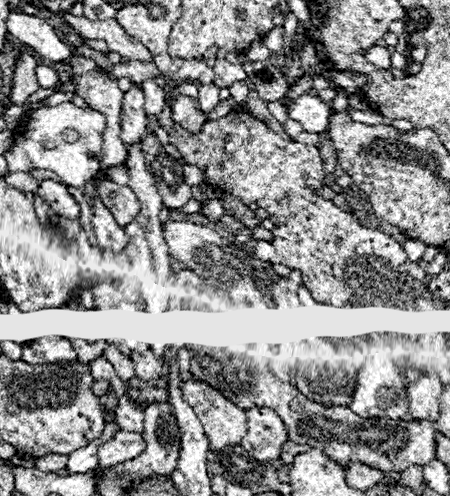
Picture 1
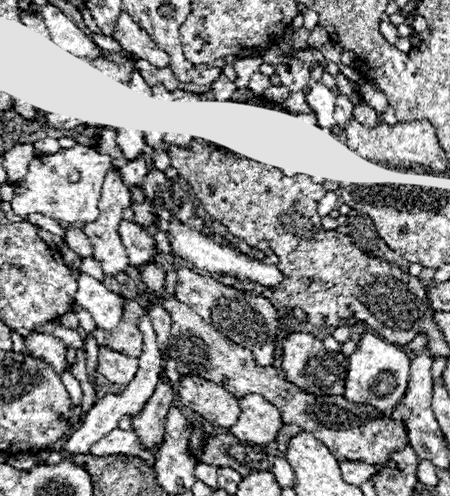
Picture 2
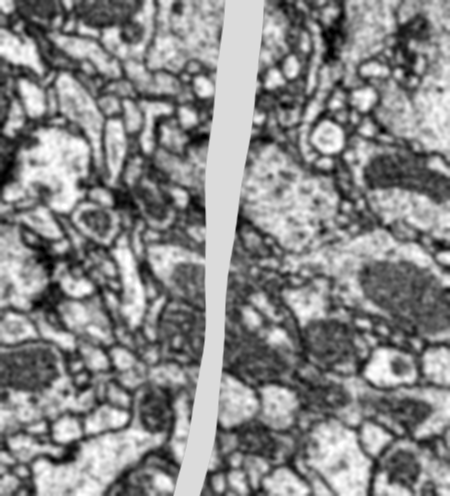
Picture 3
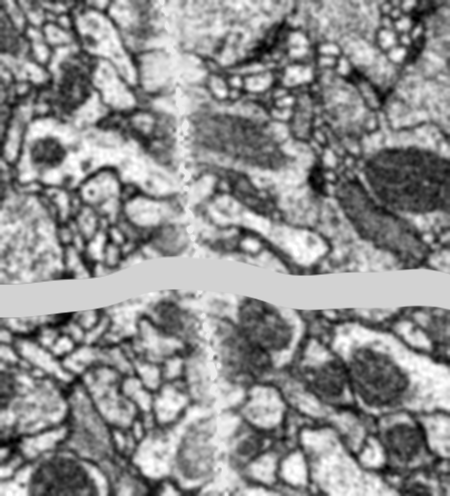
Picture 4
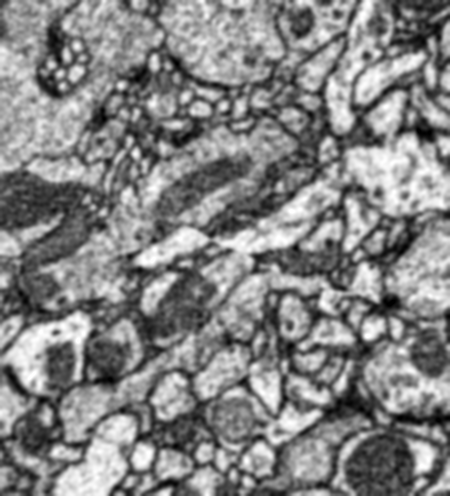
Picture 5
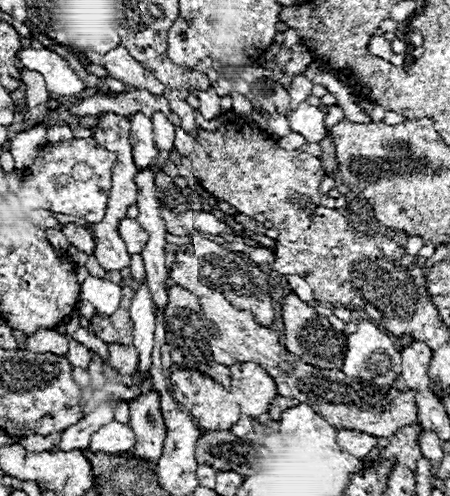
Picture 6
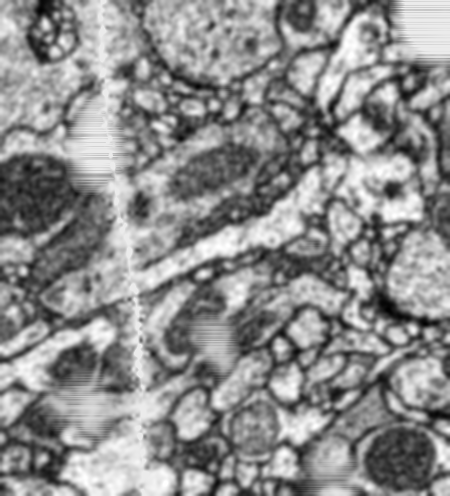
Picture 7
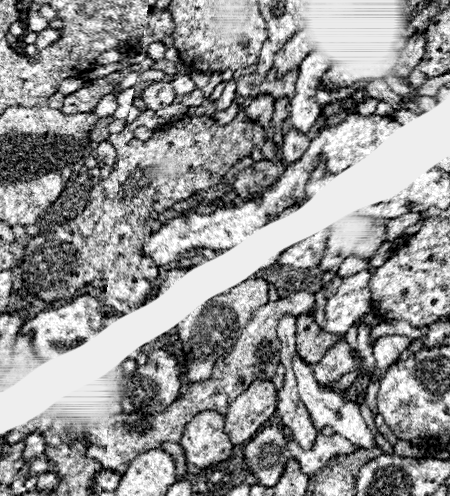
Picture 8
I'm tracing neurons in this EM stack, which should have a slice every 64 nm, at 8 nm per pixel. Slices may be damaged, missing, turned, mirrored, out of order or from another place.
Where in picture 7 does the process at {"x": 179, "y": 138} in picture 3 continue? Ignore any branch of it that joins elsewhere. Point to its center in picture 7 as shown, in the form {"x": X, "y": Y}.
{"x": 289, "y": 120}

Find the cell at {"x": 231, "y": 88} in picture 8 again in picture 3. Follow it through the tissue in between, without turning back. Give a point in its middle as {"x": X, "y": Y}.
{"x": 187, "y": 114}

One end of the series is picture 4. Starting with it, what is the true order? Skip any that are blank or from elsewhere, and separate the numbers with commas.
4, 7, 5, 8, 2, 6, 1, 3

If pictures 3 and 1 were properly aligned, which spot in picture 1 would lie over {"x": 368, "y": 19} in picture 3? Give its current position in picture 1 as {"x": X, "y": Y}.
{"x": 365, "y": 4}

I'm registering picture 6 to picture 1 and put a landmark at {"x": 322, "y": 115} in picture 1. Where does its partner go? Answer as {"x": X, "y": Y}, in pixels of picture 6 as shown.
{"x": 322, "y": 122}

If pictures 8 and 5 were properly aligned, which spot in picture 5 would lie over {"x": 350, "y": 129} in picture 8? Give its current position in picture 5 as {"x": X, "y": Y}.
{"x": 384, "y": 146}

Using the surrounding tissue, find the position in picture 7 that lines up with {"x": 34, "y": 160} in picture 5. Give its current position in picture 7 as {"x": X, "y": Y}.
{"x": 17, "y": 126}

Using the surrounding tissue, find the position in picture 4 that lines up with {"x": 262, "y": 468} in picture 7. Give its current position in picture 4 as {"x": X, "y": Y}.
{"x": 194, "y": 493}

